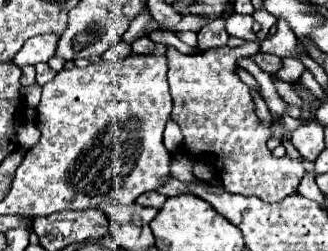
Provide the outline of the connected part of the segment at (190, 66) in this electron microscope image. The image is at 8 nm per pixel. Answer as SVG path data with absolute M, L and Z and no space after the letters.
M247 41L243 46L208 49L198 55L184 55L176 47L166 47L168 83L174 99L172 119L184 135L184 149L200 161L206 161L220 171L222 187L228 193L256 195L262 201L278 203L286 195L296 193L304 167L298 159L272 157L266 147L270 125L262 125L254 113L254 101L248 85L236 75L236 59L254 56L259 44Z

